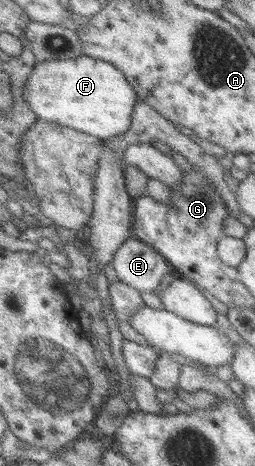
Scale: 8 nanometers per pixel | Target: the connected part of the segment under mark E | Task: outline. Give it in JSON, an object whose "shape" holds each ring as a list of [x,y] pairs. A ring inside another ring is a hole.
{"shape":[[[127,239],[112,255],[110,263],[118,281],[139,294],[155,292],[161,277],[172,272],[157,251],[135,239]]]}

